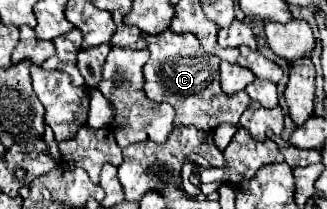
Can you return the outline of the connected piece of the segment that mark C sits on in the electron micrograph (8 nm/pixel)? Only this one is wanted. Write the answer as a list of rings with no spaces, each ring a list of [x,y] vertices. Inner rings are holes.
[[[165,30],[159,36],[143,36],[149,44],[151,58],[145,64],[145,92],[153,102],[167,102],[175,108],[175,126],[195,126],[199,130],[215,130],[221,124],[237,126],[241,112],[247,110],[251,98],[247,92],[227,96],[219,86],[219,58],[203,52],[199,40],[191,34],[175,34]]]

